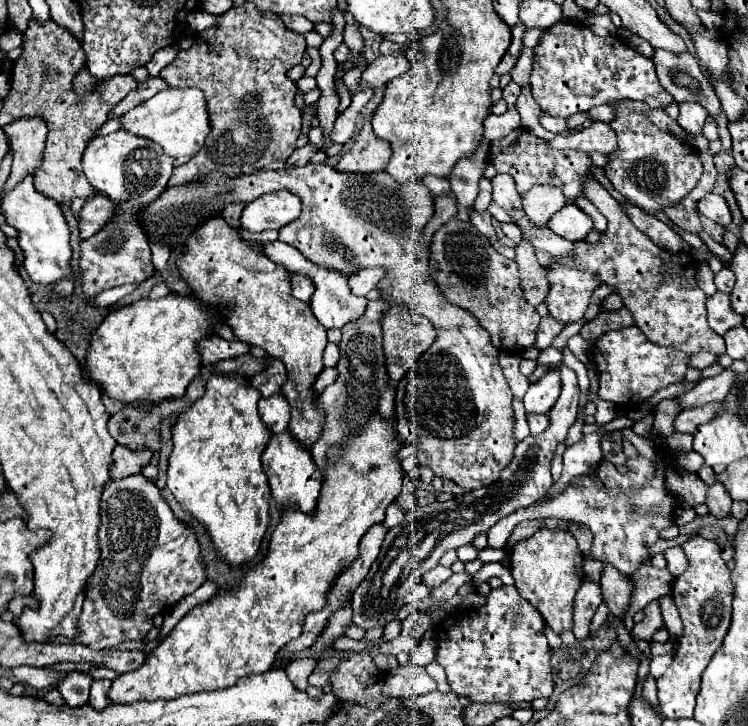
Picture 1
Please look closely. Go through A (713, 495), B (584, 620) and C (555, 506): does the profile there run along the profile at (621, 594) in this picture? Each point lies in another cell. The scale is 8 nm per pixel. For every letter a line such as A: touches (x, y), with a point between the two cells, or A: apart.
A: apart
B: touches (601, 591)
C: touches (617, 569)

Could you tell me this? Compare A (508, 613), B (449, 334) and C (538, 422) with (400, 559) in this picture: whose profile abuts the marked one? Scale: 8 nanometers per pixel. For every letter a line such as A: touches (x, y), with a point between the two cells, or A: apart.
A: apart
B: touches (499, 474)
C: touches (546, 426)

